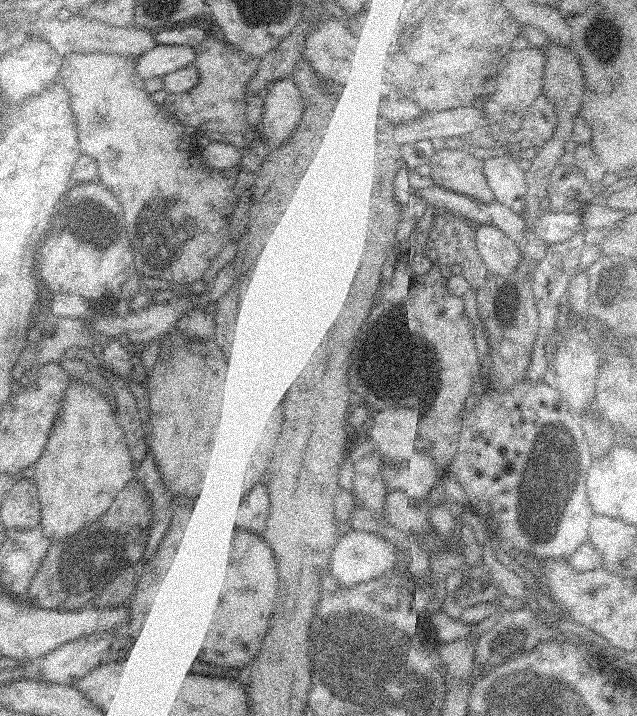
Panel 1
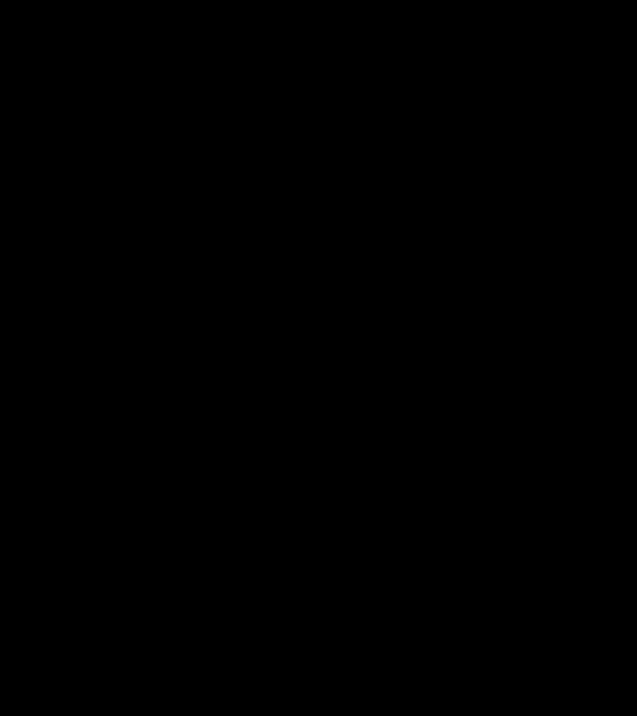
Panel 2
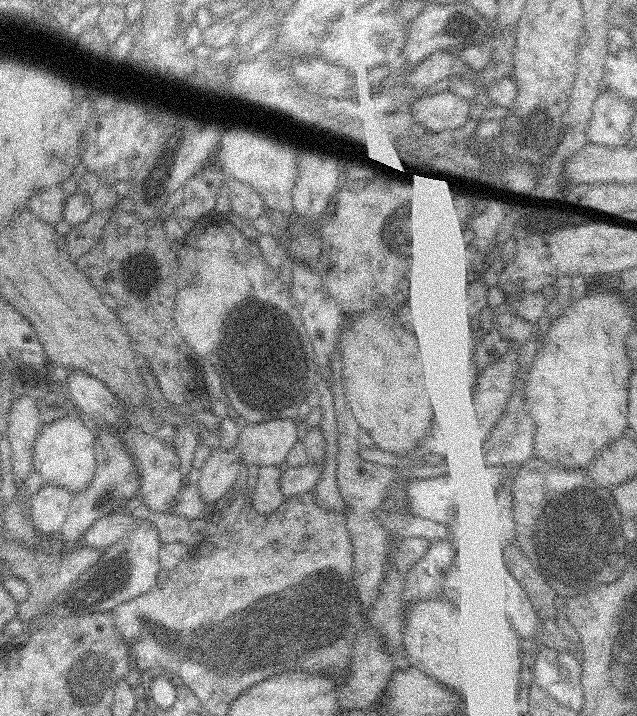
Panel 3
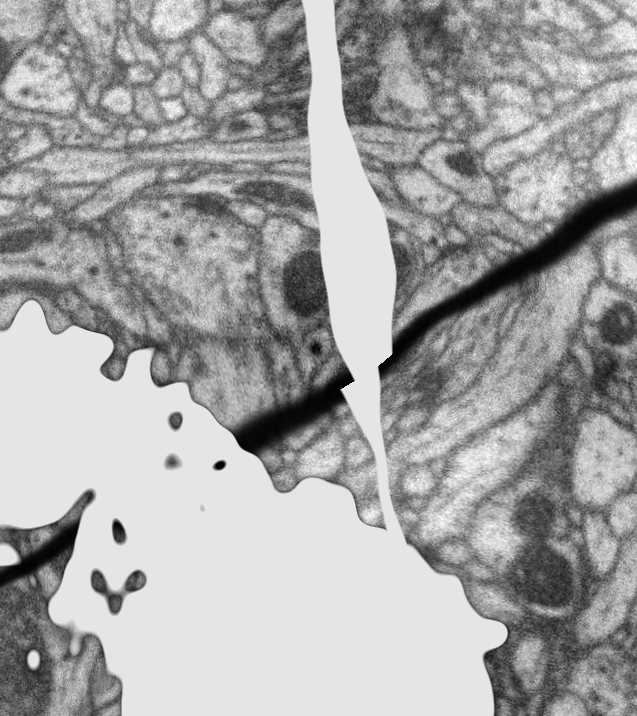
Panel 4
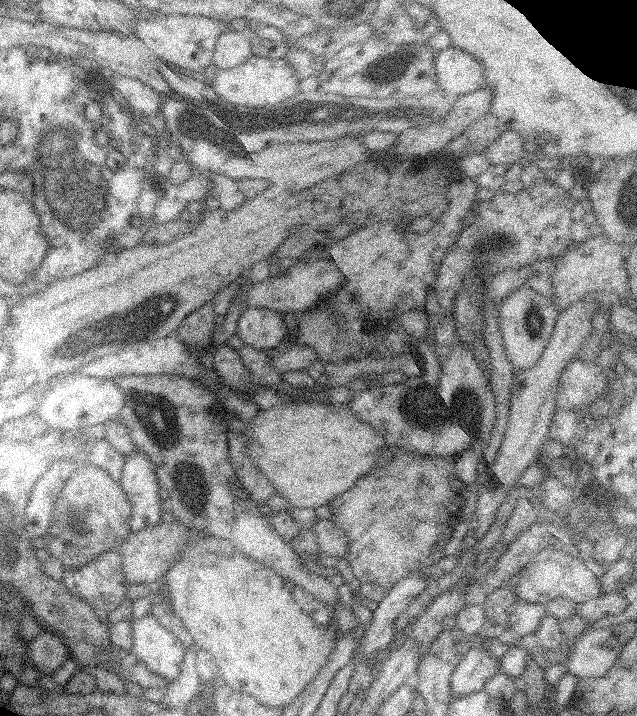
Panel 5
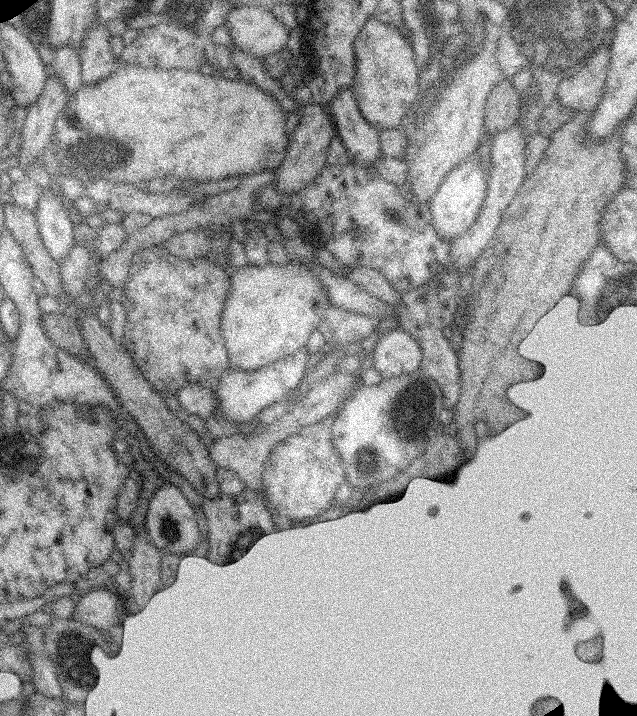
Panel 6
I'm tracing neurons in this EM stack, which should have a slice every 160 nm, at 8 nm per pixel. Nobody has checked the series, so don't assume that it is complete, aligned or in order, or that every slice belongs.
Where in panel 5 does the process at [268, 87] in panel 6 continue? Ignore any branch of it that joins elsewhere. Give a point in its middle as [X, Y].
[186, 686]

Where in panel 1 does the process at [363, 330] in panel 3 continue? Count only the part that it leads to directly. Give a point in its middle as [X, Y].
[195, 411]

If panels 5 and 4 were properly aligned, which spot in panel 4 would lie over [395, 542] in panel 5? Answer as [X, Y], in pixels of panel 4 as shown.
[161, 238]

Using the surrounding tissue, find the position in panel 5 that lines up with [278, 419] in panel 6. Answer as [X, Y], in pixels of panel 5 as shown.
[402, 372]

